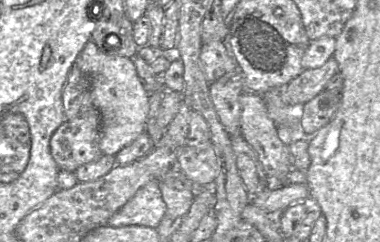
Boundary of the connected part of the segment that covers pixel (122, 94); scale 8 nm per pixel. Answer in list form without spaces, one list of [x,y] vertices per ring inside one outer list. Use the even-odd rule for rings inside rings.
[[[89,40],[85,44],[73,65],[76,65],[86,74],[91,82],[91,98],[101,115],[100,149],[103,154],[115,156],[122,148],[130,144],[146,130],[149,94],[139,78],[131,58],[107,54],[99,49],[93,40]]]

